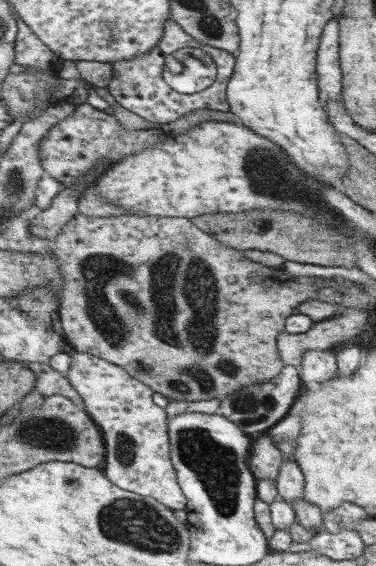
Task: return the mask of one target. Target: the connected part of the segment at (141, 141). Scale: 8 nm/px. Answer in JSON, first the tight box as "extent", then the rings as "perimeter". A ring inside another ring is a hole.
{"extent":[36,104,166,186],"perimeter":[[[82,104],[76,108],[76,112],[70,118],[62,120],[50,130],[50,134],[42,140],[42,146],[38,146],[36,152],[40,156],[42,168],[46,168],[46,174],[62,180],[62,184],[68,186],[76,178],[84,176],[88,170],[96,168],[100,160],[106,160],[112,168],[116,162],[126,160],[130,154],[134,152],[138,154],[142,152],[142,148],[154,146],[162,142],[164,138],[166,136],[160,128],[158,130],[136,130],[136,132],[124,130],[122,124],[114,118],[114,114],[102,112],[90,104]]]}

